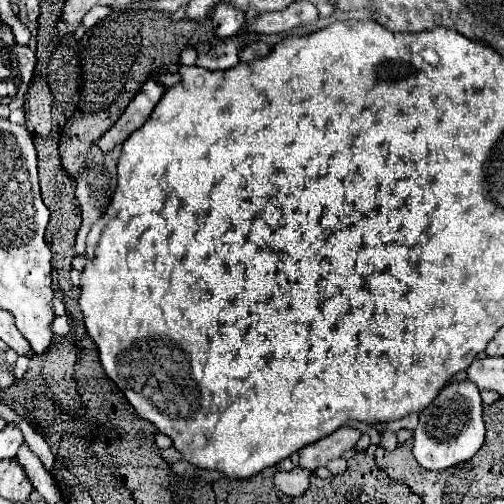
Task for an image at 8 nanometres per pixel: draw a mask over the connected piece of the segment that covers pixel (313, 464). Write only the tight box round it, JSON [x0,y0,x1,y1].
[298,427,362,473]

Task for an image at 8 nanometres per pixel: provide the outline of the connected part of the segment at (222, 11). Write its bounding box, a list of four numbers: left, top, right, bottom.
[212,3,244,39]

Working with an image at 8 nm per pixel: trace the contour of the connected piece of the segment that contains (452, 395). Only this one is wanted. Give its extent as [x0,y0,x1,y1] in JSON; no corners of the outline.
[414,381,484,471]

